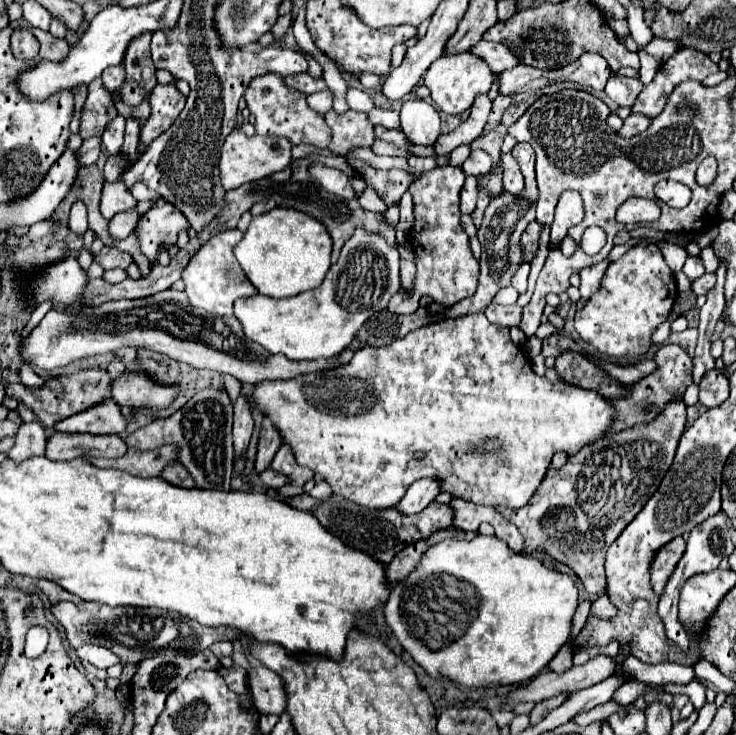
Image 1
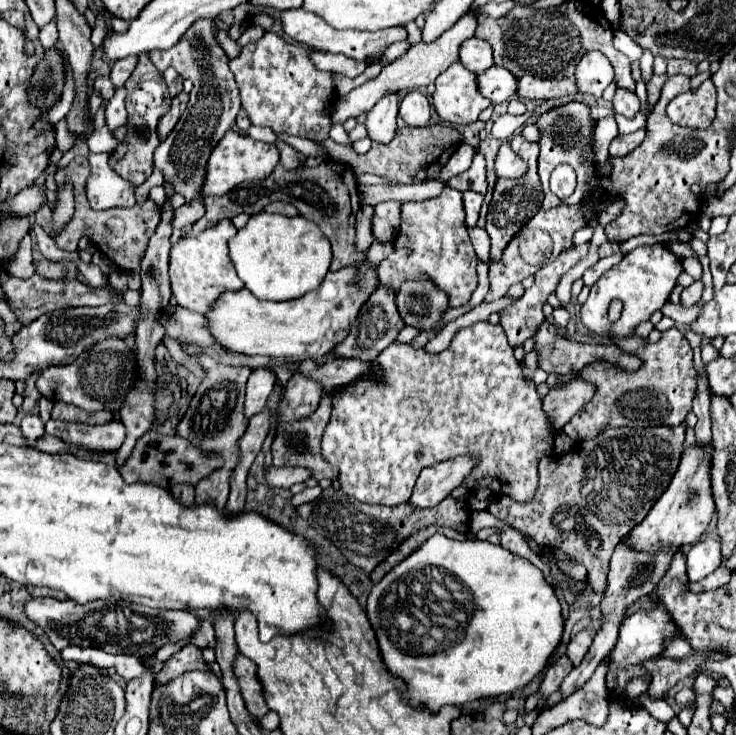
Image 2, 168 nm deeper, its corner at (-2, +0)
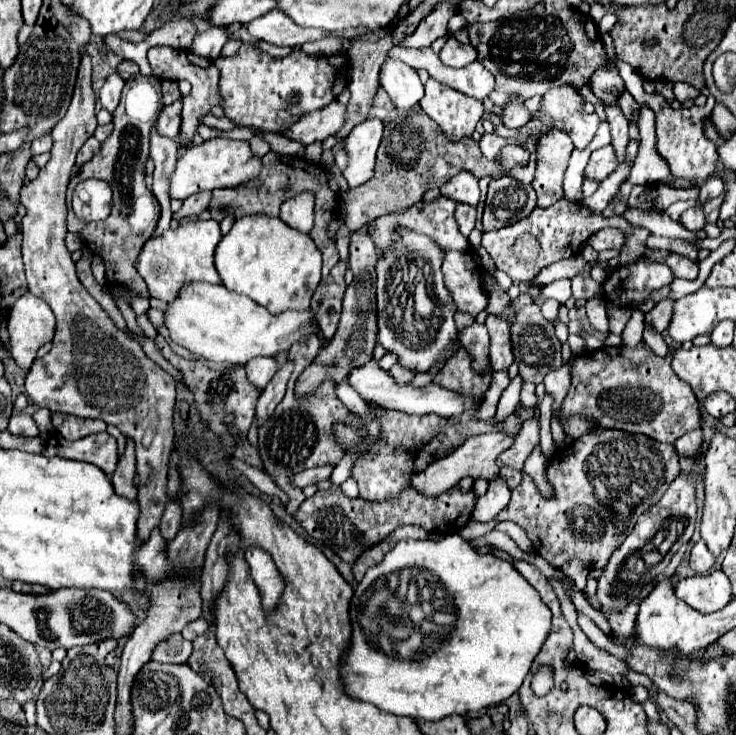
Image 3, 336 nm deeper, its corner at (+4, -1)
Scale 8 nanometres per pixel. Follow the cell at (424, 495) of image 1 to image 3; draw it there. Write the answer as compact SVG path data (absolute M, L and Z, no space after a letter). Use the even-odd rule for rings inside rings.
M486 433L486 435L474 435L470 437L462 447L458 447L456 451L452 451L450 455L434 461L430 467L426 467L424 471L416 473L414 479L412 479L412 485L414 489L420 493L420 495L426 495L426 497L434 497L434 495L442 495L444 491L452 489L460 479L464 477L472 477L472 479L478 479L478 477L484 477L484 479L492 479L500 473L500 467L496 465L496 459L502 451L506 451L514 441L508 437L508 435L498 435L498 433Z

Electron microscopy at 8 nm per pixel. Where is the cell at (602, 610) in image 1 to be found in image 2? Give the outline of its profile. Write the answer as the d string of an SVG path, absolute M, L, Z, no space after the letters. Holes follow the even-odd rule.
M582 630L580 634L576 634L570 644L568 644L568 650L566 650L566 656L570 658L570 662L574 666L578 666L584 658L584 654L588 652L590 644L592 644L592 638L594 638L594 632L592 630Z

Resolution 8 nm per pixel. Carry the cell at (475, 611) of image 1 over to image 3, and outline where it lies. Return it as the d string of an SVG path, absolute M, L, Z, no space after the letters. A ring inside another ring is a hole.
M448 535L444 537L442 541L416 541L416 539L408 539L408 541L400 541L384 559L382 563L378 563L376 567L370 567L364 575L364 579L358 583L356 591L354 591L354 597L356 597L356 605L352 603L352 611L350 611L350 617L352 617L352 645L350 645L350 651L346 653L346 659L342 661L342 675L344 675L344 683L346 683L346 689L356 697L356 699L362 699L362 701L370 701L374 703L376 707L380 707L382 711L386 713L394 713L394 715L408 715L408 717L414 717L414 719L442 719L446 715L464 715L468 711L480 711L484 707L492 707L492 705L498 705L502 701L506 701L510 695L514 695L524 677L530 673L530 665L534 661L534 657L540 653L542 649L542 643L546 641L546 637L550 635L550 609L544 605L544 601L540 599L538 591L534 587L530 587L530 583L512 567L512 563L508 561L502 561L494 555L488 555L488 553L478 553L476 549L470 547L468 541L464 541L460 535ZM416 589L416 601L422 605L422 611L424 611L424 619L422 621L430 621L434 623L434 633L424 633L422 627L420 627L420 621L418 625L412 621L412 615L408 613L408 609L414 605L406 599L406 595L412 595L408 591L414 591Z

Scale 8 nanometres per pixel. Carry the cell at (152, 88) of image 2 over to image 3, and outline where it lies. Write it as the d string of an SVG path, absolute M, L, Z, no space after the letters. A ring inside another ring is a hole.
M142 73L132 75L120 97L120 105L112 115L114 131L112 135L102 143L100 153L82 167L78 175L92 175L98 179L106 179L114 191L114 205L106 221L98 223L86 223L82 219L76 219L72 210L72 195L76 185L81 181L78 175L70 179L66 191L67 227L72 233L80 233L88 249L92 249L106 265L106 277L110 283L122 283L128 289L136 289L142 297L150 297L144 279L138 275L136 261L142 253L144 243L150 239L150 235L156 229L158 217L160 217L160 205L154 199L152 191L144 185L144 165L150 155L150 131L158 119L158 107L162 111L162 91L160 91L160 79L158 77L144 77Z

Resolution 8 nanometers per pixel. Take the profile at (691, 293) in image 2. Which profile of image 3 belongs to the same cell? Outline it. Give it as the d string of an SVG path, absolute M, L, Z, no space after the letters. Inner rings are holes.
M674 299L660 301L650 313L646 313L646 323L652 323L656 331L668 329L670 319L672 319L672 307L674 307Z

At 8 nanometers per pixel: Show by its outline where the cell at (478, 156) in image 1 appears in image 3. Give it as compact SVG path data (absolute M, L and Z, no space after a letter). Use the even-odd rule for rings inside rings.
M462 171L454 175L448 183L440 187L442 195L458 201L458 203L468 203L468 205L478 205L480 189L478 189L478 179L470 171Z

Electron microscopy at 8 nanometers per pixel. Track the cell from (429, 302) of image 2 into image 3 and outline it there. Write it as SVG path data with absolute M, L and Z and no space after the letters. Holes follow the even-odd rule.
M398 231L400 241L396 243L394 251L388 251L378 261L378 343L384 345L390 353L398 355L398 363L414 369L414 371L428 371L438 359L448 359L452 355L452 343L456 339L456 325L454 325L454 301L444 287L442 279L442 253L438 251L436 243L426 239L426 235L414 235L414 231Z

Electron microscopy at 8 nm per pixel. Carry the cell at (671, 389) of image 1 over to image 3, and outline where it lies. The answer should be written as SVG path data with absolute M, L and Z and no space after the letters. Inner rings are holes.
M646 343L582 353L572 363L572 387L562 403L562 417L582 415L600 427L642 433L666 443L700 429L702 419L692 387L678 379L670 367L674 353L676 349L668 347L668 355L658 357Z

